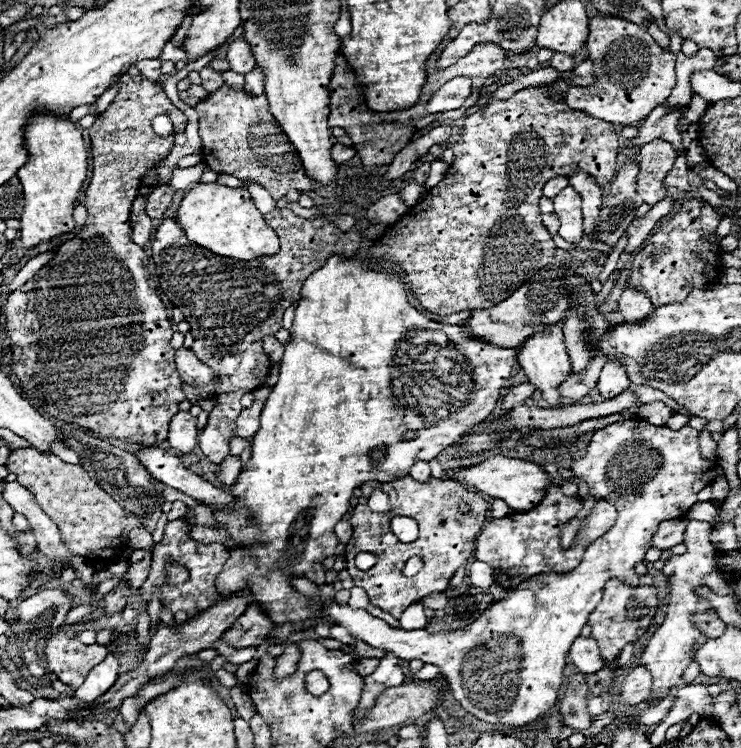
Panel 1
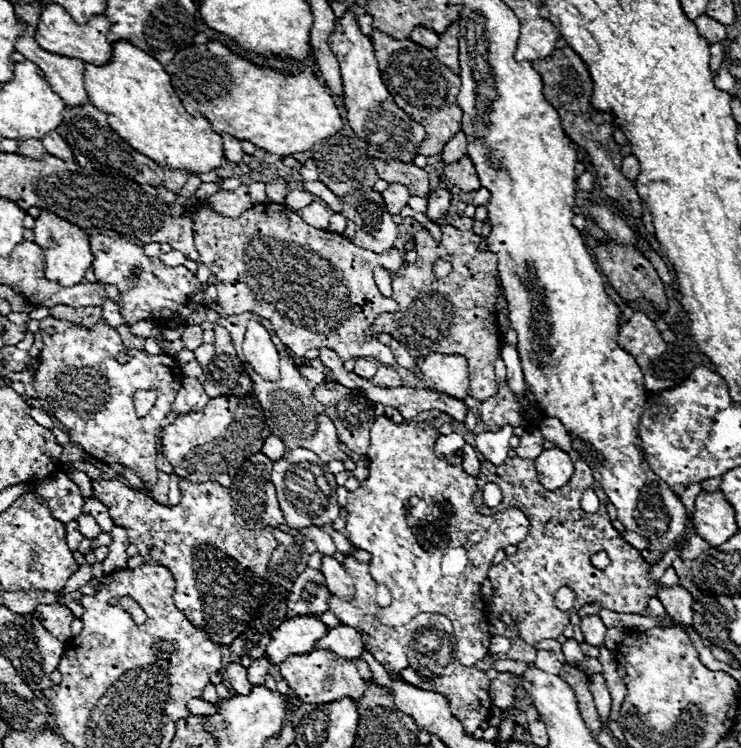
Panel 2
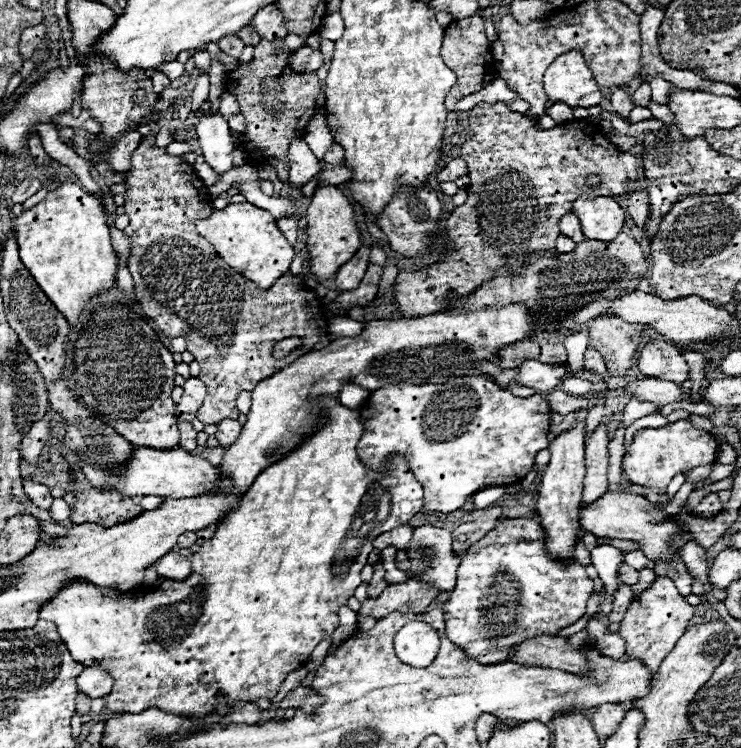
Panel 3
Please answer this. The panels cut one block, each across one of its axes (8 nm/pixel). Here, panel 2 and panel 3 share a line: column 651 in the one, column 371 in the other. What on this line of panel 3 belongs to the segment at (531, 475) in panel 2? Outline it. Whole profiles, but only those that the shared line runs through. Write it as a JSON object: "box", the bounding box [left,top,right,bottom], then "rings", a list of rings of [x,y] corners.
{"box":[368,562,390,598],"rings":[[[380,562],[372,564],[372,568],[374,568],[374,576],[368,584],[368,598],[378,598],[384,592],[384,588],[390,586],[390,582],[384,580],[384,566]]]}

